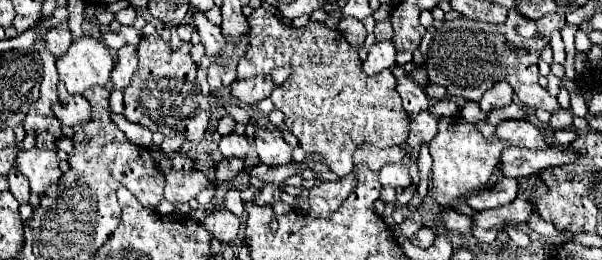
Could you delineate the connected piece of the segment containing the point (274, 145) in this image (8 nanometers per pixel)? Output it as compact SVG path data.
M255 127L254 144L256 144L256 152L262 164L266 166L276 166L276 164L290 164L292 160L292 150L290 146L284 142L280 132L268 132L262 128Z

